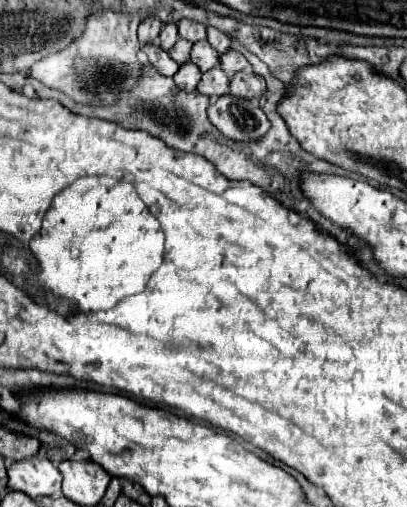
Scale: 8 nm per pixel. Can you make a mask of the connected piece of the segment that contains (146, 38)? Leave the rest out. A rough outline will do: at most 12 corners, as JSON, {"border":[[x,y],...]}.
{"border":[[147,17],[139,25],[141,45],[159,37],[161,23],[157,17]]}

